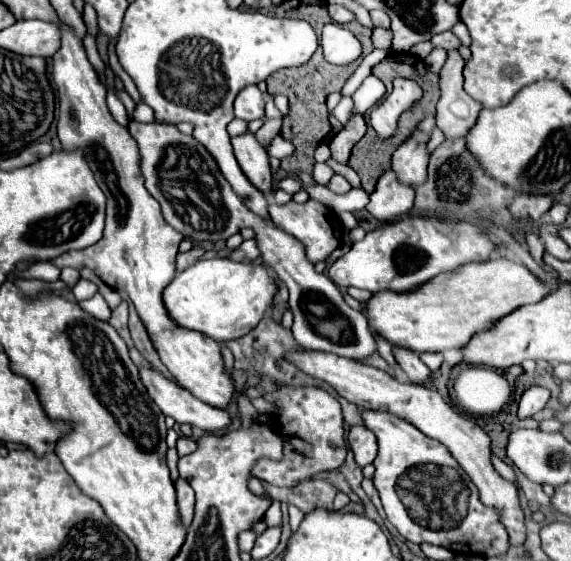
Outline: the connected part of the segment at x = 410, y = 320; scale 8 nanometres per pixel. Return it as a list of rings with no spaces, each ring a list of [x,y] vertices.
[[[494,257],[486,263],[472,263],[464,265],[456,273],[446,273],[444,277],[432,279],[428,285],[422,285],[414,293],[406,295],[394,295],[394,293],[378,293],[374,295],[366,305],[366,317],[372,323],[372,331],[386,337],[392,345],[404,345],[412,351],[424,353],[424,351],[446,351],[452,347],[464,347],[476,333],[482,333],[486,329],[492,329],[496,321],[512,313],[514,309],[538,303],[542,301],[552,287],[536,277],[532,271],[528,271],[524,265],[506,259],[506,257]]]

